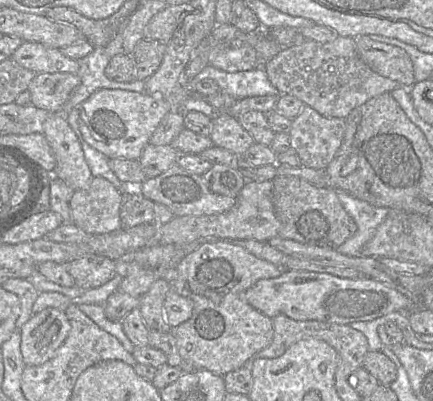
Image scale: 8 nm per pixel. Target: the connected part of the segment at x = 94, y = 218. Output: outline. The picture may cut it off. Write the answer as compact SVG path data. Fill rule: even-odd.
M93 177L88 190L75 190L70 200L72 222L90 235L101 235L121 229L120 207L124 191L103 177Z

